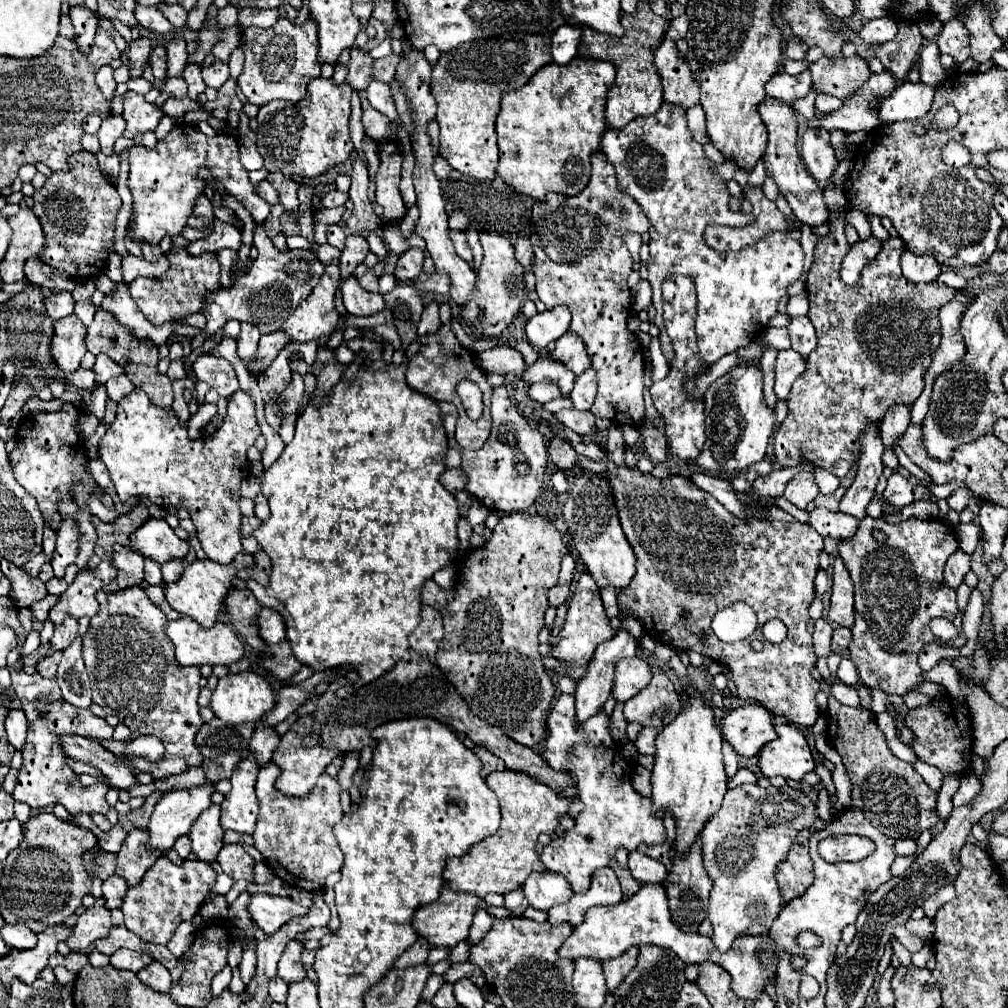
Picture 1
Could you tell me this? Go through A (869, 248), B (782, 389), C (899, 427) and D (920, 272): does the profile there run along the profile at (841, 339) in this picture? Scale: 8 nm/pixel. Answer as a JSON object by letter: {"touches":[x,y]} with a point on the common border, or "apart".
{"A":{"touches":[860,271]},"B":{"touches":[797,378]},"C":{"touches":[890,407]},"D":{"touches":[907,278]}}

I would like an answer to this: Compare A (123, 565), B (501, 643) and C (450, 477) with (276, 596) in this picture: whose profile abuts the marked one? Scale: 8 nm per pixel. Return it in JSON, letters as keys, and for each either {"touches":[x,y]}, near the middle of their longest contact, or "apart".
{"A":"apart","B":{"touches":[422,587]},"C":{"touches":[444,486]}}

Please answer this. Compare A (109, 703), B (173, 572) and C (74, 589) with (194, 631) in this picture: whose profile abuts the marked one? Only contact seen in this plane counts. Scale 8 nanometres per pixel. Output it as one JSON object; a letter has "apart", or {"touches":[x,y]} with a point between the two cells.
{"A":{"touches":[173,648]},"B":"apart","C":"apart"}

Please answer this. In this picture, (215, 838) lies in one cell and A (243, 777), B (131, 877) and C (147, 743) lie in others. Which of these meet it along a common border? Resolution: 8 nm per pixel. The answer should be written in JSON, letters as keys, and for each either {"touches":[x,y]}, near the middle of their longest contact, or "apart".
{"A":{"touches":[219,819]},"B":"apart","C":"apart"}

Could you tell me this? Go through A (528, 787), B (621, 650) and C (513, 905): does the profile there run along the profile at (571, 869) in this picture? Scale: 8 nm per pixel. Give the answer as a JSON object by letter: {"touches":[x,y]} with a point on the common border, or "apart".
{"A":{"touches":[540,861]},"B":{"touches":[575,714]},"C":"apart"}

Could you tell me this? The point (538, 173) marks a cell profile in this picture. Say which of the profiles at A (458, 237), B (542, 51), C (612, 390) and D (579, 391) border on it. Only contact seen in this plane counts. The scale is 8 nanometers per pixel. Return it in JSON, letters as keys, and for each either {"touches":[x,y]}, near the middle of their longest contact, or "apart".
{"A":"apart","B":{"touches":[499,108]},"C":{"touches":[577,192]},"D":"apart"}

